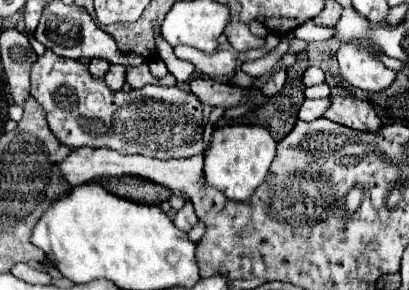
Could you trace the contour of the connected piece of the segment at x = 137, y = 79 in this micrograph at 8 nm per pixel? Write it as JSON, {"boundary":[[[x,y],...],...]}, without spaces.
{"boundary":[[[143,63],[139,67],[127,67],[127,83],[133,89],[145,87],[145,85],[175,85],[175,77],[173,75],[165,75],[165,77],[157,79],[157,77],[153,77],[149,73],[147,63]]]}

